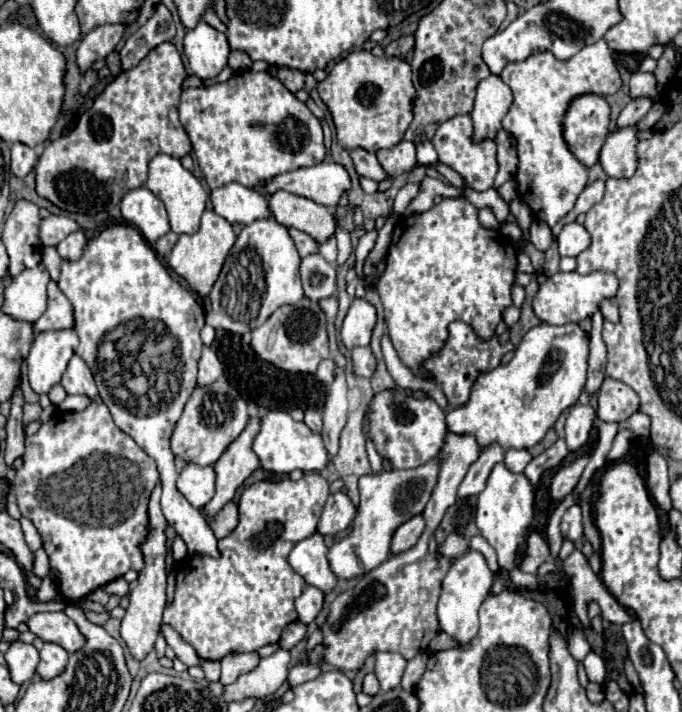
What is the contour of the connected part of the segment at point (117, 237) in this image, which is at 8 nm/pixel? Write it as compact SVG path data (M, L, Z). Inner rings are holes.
M112 224L106 226L98 236L86 242L84 254L76 262L62 260L62 272L58 280L58 288L66 294L66 298L74 306L74 326L80 336L80 344L76 354L88 364L94 372L94 380L100 390L102 402L108 406L114 422L126 434L130 434L140 448L156 462L162 484L162 514L168 524L176 530L178 536L188 544L190 554L208 554L218 556L218 540L206 518L194 508L176 488L178 472L174 468L174 454L170 450L170 432L182 414L182 408L196 388L198 360L202 352L200 330L204 326L204 310L198 300L180 286L168 270L156 258L152 246L142 238L142 234L130 224ZM164 376L164 384L156 388L156 382Z

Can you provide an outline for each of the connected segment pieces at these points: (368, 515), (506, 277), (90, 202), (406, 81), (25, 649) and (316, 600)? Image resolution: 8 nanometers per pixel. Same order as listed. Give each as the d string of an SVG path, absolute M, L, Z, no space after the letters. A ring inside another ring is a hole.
M440 456L412 470L382 468L376 474L362 476L358 480L360 504L356 508L356 516L350 526L350 532L342 540L338 540L328 552L332 572L342 580L352 580L374 570L378 564L386 562L390 556L390 542L394 532L412 516L424 512L424 506L438 482L438 472L440 472Z
M444 198L422 216L402 216L394 228L392 244L386 256L386 272L378 280L376 290L384 304L384 320L388 336L400 360L416 374L426 378L420 364L426 356L438 352L446 342L448 324L454 320L468 322L478 336L490 338L502 320L502 312L512 306L510 288L516 278L516 246L514 240L488 230L478 222L478 208L464 198Z
M162 42L150 50L150 54L136 68L120 72L120 76L116 76L94 100L92 108L79 117L76 128L44 148L36 166L36 192L62 210L98 214L116 208L126 192L140 188L146 182L148 163L158 152L178 159L190 154L190 138L178 120L178 100L184 78L186 70L180 52L172 42Z
M354 50L334 64L326 80L318 82L318 94L328 106L338 142L346 150L358 146L368 152L392 148L410 126L410 96L414 96L414 86L410 84L410 64L402 58L376 58L366 50Z
M12 642L12 646L8 648L8 652L4 654L12 680L16 684L24 684L30 682L32 676L36 674L36 666L40 662L38 650L34 648L34 644L26 644L26 642Z
M306 586L304 592L296 598L298 620L304 624L310 624L318 616L318 612L322 610L322 600L324 600L324 594L318 588Z

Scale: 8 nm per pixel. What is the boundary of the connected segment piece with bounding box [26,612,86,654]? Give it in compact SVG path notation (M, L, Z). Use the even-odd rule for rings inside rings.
M38 612L26 624L44 642L60 644L70 654L86 644L84 634L64 612Z

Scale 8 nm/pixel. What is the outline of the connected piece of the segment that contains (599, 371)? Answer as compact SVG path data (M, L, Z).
M596 310L592 314L592 330L590 330L590 356L588 356L588 382L584 390L588 394L596 394L604 380L606 366L606 344L602 340L602 312Z

